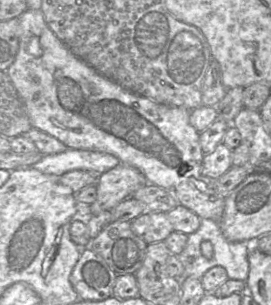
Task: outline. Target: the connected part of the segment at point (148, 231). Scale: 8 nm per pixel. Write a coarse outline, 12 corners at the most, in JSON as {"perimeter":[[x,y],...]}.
{"perimeter":[[167,213],[141,214],[131,230],[148,245],[174,231]]}

